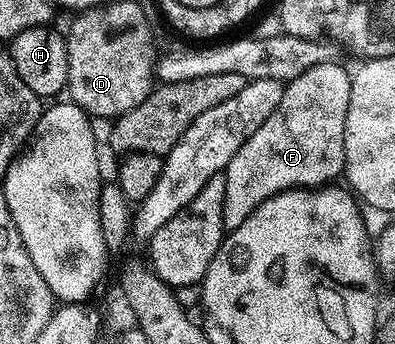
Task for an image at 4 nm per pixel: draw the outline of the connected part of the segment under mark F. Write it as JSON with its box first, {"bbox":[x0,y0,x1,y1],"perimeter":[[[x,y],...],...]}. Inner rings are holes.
{"bbox":[224,60,350,231],"perimeter":[[[334,60],[309,68],[309,72],[301,72],[297,80],[284,85],[276,111],[229,160],[225,171],[224,231],[241,228],[266,198],[286,190],[325,186],[343,174],[350,91],[349,70]]]}

